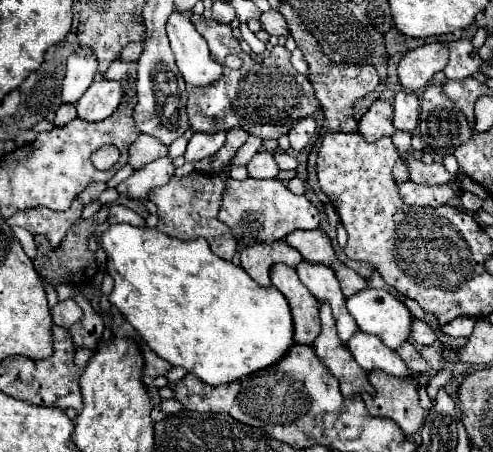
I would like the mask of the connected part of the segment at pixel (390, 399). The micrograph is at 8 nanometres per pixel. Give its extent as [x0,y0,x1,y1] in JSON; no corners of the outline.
[367,371,425,435]

